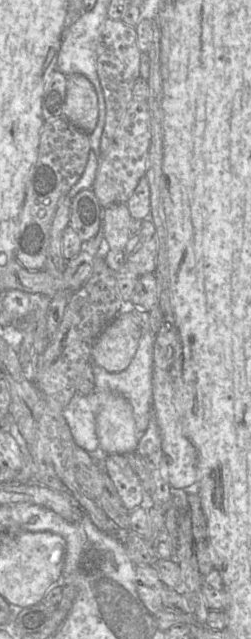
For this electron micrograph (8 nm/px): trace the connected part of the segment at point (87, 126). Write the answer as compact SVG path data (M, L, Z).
M82 74L67 77L62 118L90 135L98 122L98 98L92 83Z

